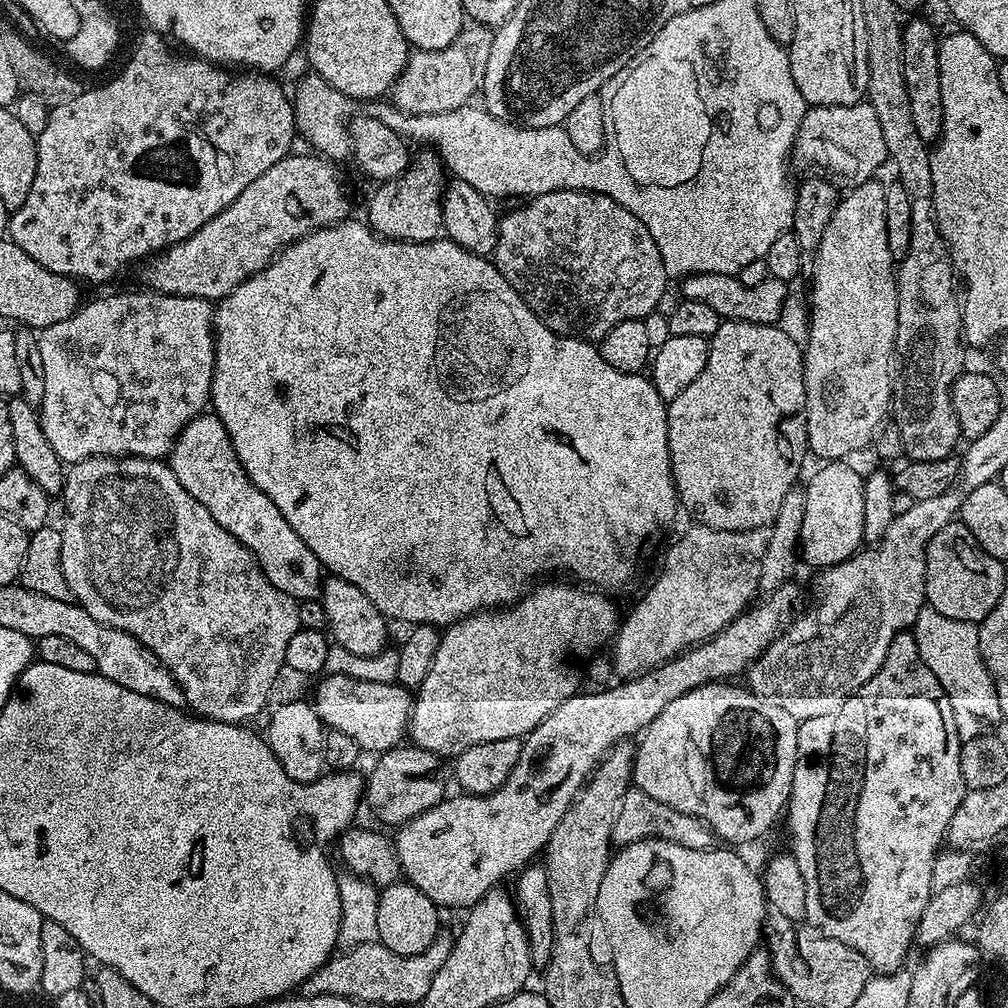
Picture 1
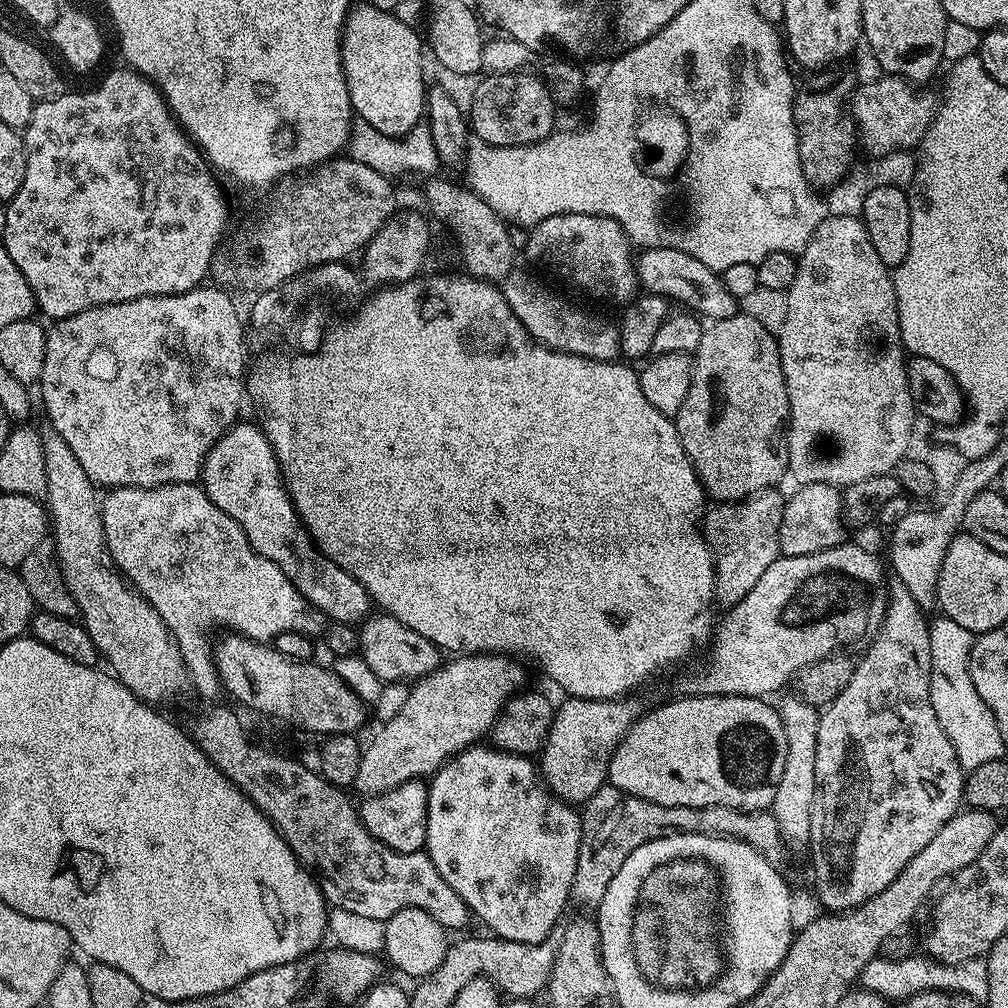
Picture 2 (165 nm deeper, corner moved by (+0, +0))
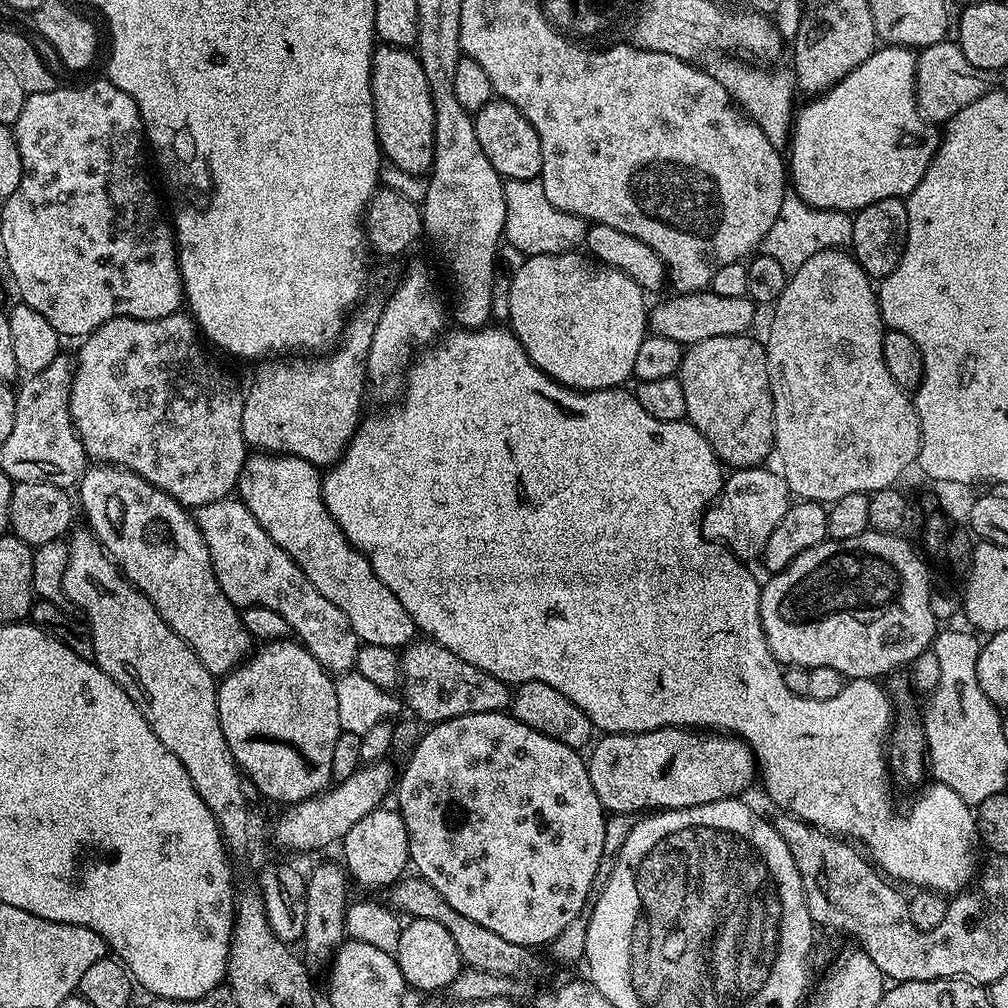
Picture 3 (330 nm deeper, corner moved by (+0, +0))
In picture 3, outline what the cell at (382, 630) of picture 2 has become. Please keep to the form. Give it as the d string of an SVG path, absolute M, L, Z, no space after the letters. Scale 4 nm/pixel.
M427 638L417 639L403 649L400 674L403 703L415 719L429 725L462 714L499 712L510 704L510 688L503 680L486 674L486 670L478 670L478 666L470 666L470 662L462 662L458 654L450 654L450 650Z

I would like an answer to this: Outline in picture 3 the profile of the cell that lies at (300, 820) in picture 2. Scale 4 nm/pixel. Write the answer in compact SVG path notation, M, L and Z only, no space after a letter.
M416 874L410 876L397 880L387 889L387 903L405 917L417 920L430 918L434 922L442 922L442 926L450 930L450 938L454 938L454 946L458 946L458 954L467 967L482 970L486 974L513 978L524 978L527 972L535 968L533 949L523 948L514 942L506 942L506 938L494 934L494 930L486 930L486 926L478 926L478 922L458 914L458 910L454 910L454 906L450 906L450 902L446 902L446 898L442 898L442 894L434 890L434 886L430 886L430 882L421 880Z

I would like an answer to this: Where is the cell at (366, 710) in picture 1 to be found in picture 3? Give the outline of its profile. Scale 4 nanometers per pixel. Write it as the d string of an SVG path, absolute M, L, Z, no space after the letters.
M102 464L99 466L89 467L88 471L84 473L84 477L80 479L78 485L80 491L80 500L78 496L78 504L84 507L84 516L88 519L87 527L100 541L113 563L117 568L123 572L124 577L133 584L134 587L140 591L143 596L150 598L152 604L158 610L158 614L162 614L162 618L170 626L170 630L174 630L174 634L178 634L178 638L182 638L190 646L190 650L194 650L194 654L202 662L202 666L206 666L206 670L210 670L210 674L217 678L223 678L229 672L233 672L239 668L245 660L248 659L250 653L254 648L254 641L250 633L246 630L244 625L244 618L241 609L237 608L235 604L230 602L230 598L226 598L226 594L222 594L222 586L218 586L218 578L216 571L212 565L210 558L210 550L206 546L206 542L202 538L202 534L198 530L193 513L185 508L183 504L178 503L170 494L166 494L161 488L156 488L150 482L146 482L138 474L134 474L128 468L117 468L114 464Z

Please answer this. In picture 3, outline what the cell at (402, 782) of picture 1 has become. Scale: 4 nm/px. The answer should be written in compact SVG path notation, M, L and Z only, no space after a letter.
M381 806L366 814L366 818L361 818L350 830L350 834L344 836L342 864L355 887L357 884L360 888L385 889L401 879L405 875L404 867L409 867L406 822L395 807L388 807Z

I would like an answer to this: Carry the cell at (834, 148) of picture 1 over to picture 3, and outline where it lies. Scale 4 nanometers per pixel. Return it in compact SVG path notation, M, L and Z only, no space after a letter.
M945 38L929 48L919 49L915 57L916 65L916 101L923 116L933 122L947 122L958 110L970 106L970 102L978 102L978 98L993 91L993 73L982 70L978 66L970 66L966 62L966 54L962 54L959 43Z

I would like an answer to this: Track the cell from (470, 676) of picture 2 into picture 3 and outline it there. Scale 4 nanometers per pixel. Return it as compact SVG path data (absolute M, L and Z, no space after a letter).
M377 762L374 764L364 764L350 778L333 783L331 787L320 793L319 796L312 796L309 800L303 800L297 804L287 805L284 812L272 824L272 840L280 848L285 848L288 852L316 852L319 848L328 848L331 844L339 845L346 834L350 834L361 818L366 818L374 809L381 807L384 800L389 799L394 788L394 772L388 762Z

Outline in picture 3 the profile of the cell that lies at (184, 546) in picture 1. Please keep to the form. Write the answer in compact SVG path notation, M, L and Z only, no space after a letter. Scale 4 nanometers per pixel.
M229 498L210 502L206 506L195 509L194 519L210 550L218 586L222 586L222 594L226 594L226 598L230 598L232 604L241 610L254 606L266 606L266 610L278 610L278 614L282 614L282 618L286 618L286 622L292 628L292 636L303 644L306 650L310 650L310 654L314 654L314 658L318 658L320 665L328 669L329 673L343 674L355 669L362 641L354 634L346 614L342 614L342 610L338 610L338 606L334 606L330 598L318 594L318 586L314 586L314 582L310 582L310 578L302 574L302 570L290 558L290 554L286 554L286 550L282 550L282 546L278 546L274 538L270 538L270 534L262 530L262 526L258 526L258 518L250 514L243 500Z

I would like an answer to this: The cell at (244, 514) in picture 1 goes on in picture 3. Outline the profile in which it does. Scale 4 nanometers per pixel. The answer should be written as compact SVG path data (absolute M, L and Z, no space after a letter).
M252 454L244 461L238 485L239 499L258 518L258 526L274 538L286 554L318 586L318 594L330 598L350 622L363 643L397 650L417 639L416 624L402 610L402 602L390 594L382 578L374 574L370 562L342 534L338 522L326 510L319 467L297 456Z

